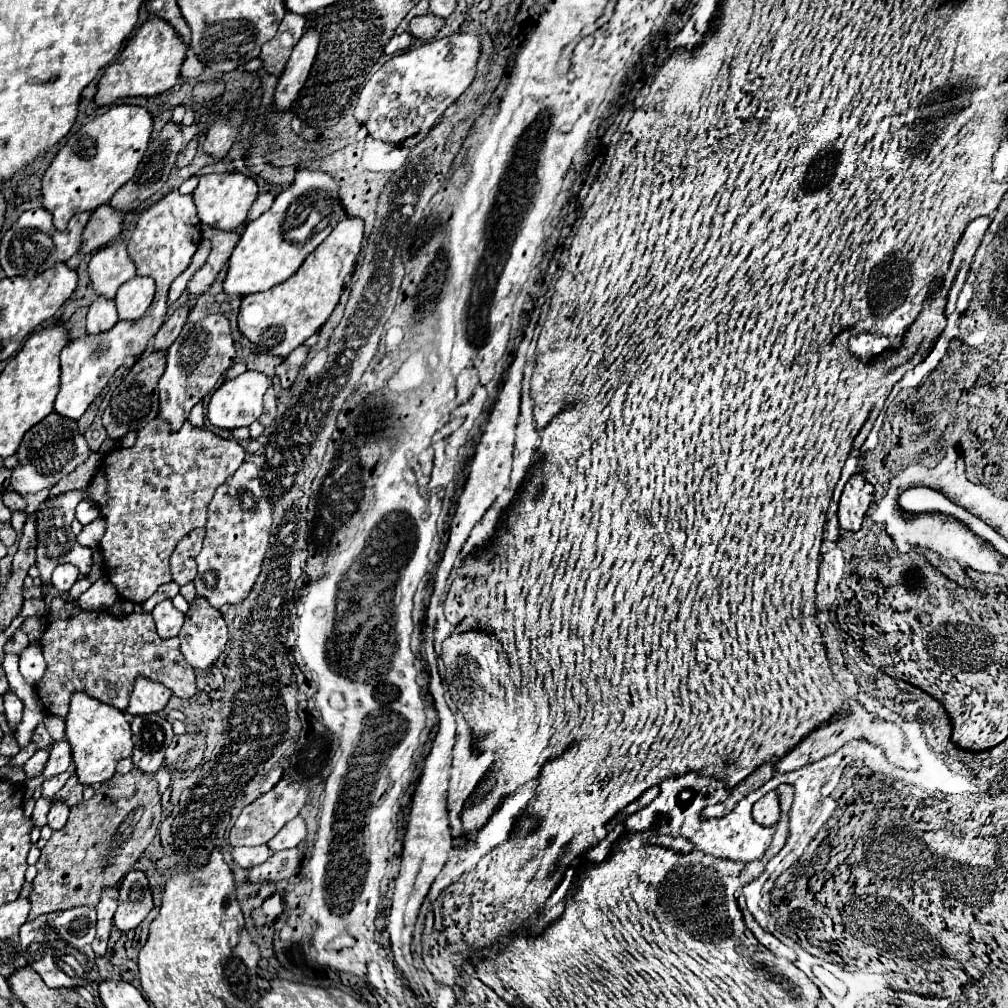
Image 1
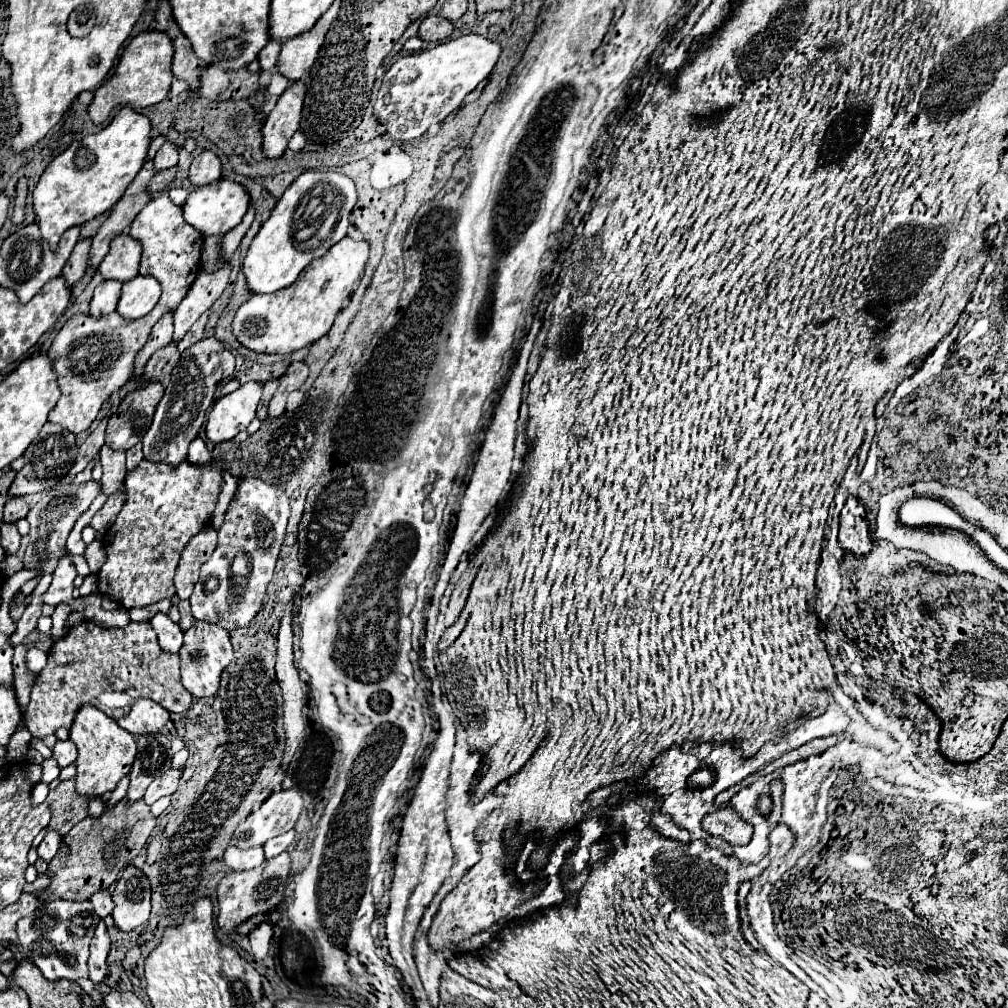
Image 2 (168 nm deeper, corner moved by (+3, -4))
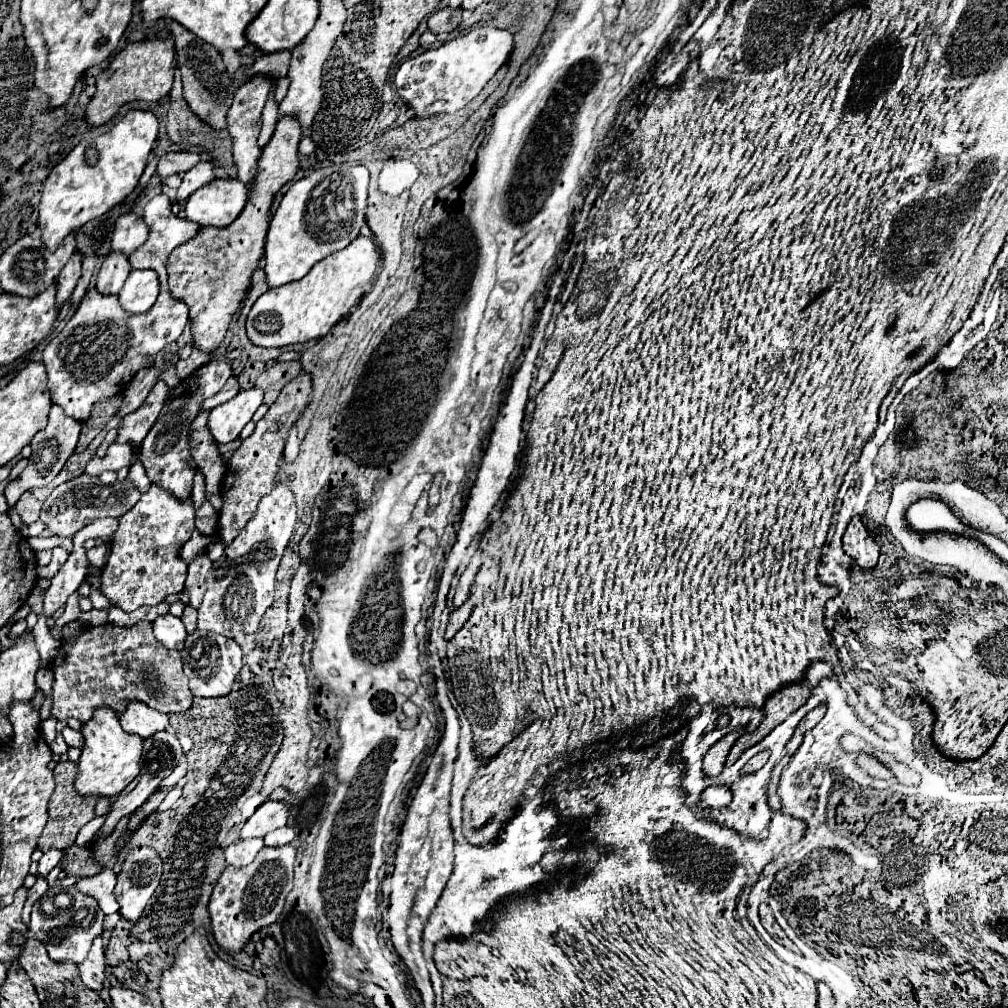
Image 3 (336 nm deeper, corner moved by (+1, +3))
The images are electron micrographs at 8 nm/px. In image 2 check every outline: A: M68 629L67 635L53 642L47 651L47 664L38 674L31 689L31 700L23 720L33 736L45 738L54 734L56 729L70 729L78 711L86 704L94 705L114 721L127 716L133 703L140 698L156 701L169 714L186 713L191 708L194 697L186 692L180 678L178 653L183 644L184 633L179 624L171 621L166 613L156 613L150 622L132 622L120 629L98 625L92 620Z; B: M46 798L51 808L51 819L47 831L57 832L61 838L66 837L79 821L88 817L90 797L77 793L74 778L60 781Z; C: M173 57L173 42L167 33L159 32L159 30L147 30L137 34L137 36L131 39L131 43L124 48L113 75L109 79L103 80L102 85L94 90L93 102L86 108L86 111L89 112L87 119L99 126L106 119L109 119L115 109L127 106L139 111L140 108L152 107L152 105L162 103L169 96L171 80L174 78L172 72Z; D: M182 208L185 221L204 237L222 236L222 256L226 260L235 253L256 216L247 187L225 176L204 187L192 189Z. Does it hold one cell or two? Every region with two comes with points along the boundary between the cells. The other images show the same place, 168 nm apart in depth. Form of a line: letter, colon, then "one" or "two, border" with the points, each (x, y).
A: two, border (150, 622), (158, 644), (165, 651), (177, 654)
B: one
C: one
D: two, border (250, 204), (240, 222), (221, 235)

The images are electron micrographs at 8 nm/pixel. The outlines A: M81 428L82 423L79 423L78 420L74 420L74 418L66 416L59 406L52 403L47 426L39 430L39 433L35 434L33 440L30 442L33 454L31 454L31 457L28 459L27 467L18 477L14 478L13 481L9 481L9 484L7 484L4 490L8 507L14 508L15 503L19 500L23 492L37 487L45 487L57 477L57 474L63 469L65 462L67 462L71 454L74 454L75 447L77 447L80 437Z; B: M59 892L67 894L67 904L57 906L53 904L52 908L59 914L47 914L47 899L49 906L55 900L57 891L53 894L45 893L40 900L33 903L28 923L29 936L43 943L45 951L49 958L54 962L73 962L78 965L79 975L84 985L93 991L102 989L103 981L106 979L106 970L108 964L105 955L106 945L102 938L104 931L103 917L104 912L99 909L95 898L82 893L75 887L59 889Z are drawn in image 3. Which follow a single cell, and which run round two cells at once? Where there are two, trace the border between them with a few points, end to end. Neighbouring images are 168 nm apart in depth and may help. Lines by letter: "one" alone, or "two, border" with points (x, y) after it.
A: one
B: two, border (101, 935), (99, 934), (93, 939), (86, 957), (78, 965)

